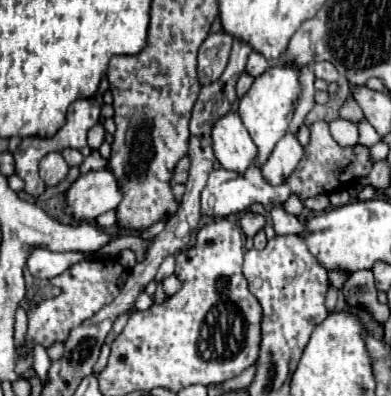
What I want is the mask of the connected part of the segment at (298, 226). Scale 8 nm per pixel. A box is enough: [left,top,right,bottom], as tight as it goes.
[271,207,305,235]

